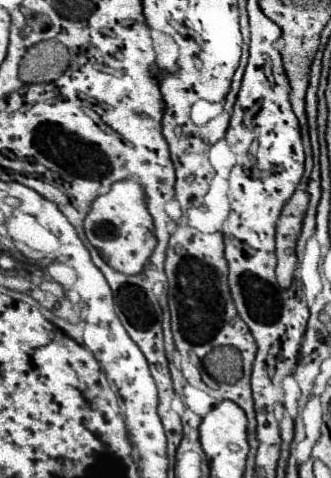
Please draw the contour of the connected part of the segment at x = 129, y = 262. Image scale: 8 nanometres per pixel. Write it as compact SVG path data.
M137 179L117 181L111 185L109 193L99 195L87 213L83 227L89 243L101 253L103 261L125 275L141 273L157 245L153 217L147 211L145 189Z

